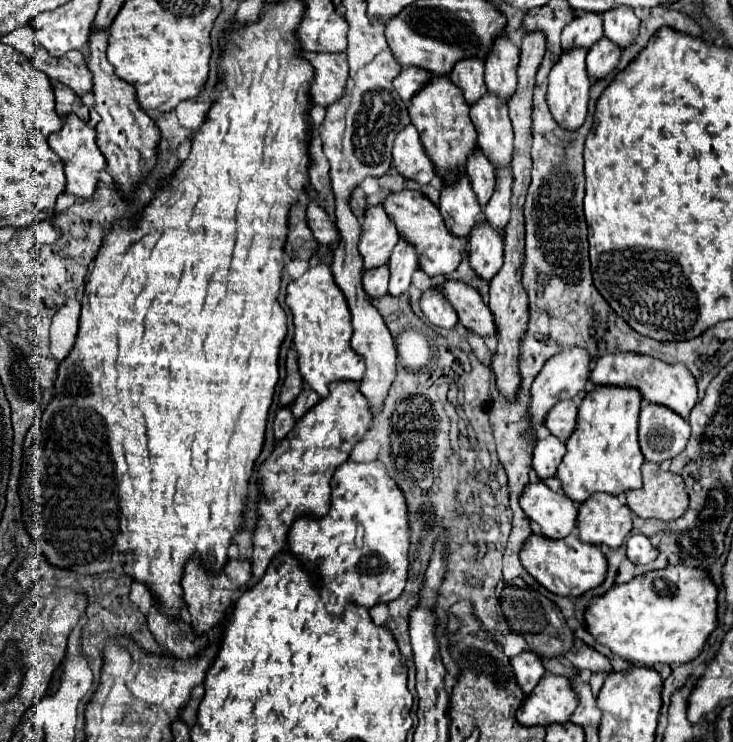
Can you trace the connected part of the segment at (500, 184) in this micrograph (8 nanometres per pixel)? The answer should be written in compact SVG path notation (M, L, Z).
M501 170L497 172L497 184L495 184L495 192L489 200L489 204L485 206L485 216L487 222L497 230L497 234L505 234L505 226L509 224L509 198L511 198L511 170Z

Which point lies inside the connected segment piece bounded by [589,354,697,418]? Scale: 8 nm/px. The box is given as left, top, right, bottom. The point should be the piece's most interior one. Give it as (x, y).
(671, 385)

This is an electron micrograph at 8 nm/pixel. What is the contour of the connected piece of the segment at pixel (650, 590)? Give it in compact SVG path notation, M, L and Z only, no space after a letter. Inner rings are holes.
M667 566L597 596L585 620L599 644L633 664L685 664L699 656L709 634L717 628L717 596L717 586L713 580L701 580L699 568Z

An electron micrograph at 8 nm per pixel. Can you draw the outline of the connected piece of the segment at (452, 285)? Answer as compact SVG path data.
M445 280L445 284L439 286L441 294L447 298L447 302L455 308L459 322L473 330L475 334L487 338L495 334L493 326L493 314L487 304L483 304L479 292L463 282L457 280Z

